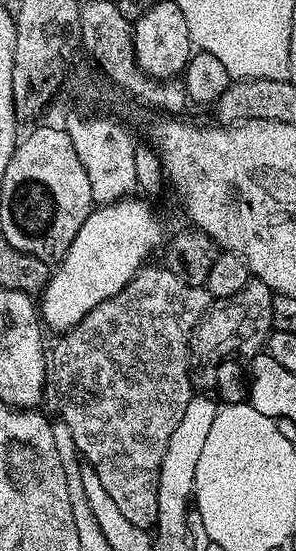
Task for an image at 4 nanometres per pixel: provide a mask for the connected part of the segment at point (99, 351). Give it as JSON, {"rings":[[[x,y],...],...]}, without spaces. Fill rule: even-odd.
{"rings":[[[152,266],[141,267],[137,275],[122,290],[114,293],[114,297],[110,297],[106,301],[102,301],[102,305],[90,309],[90,313],[86,313],[86,317],[82,317],[82,321],[78,321],[78,325],[74,325],[57,338],[60,340],[57,341],[56,348],[53,351],[51,348],[50,351],[50,379],[51,382],[56,383],[60,394],[58,415],[72,431],[79,458],[93,467],[99,480],[102,481],[103,488],[109,493],[111,500],[118,505],[119,512],[131,524],[145,529],[155,528],[158,521],[158,473],[162,465],[162,457],[166,457],[166,445],[170,445],[172,427],[178,425],[178,421],[182,421],[182,417],[186,413],[186,405],[190,405],[194,394],[188,342],[192,336],[192,330],[196,328],[196,324],[214,303],[213,297],[206,292],[204,287],[195,287],[182,281],[182,277],[174,277],[174,273],[170,273],[170,269],[166,266]]]}

